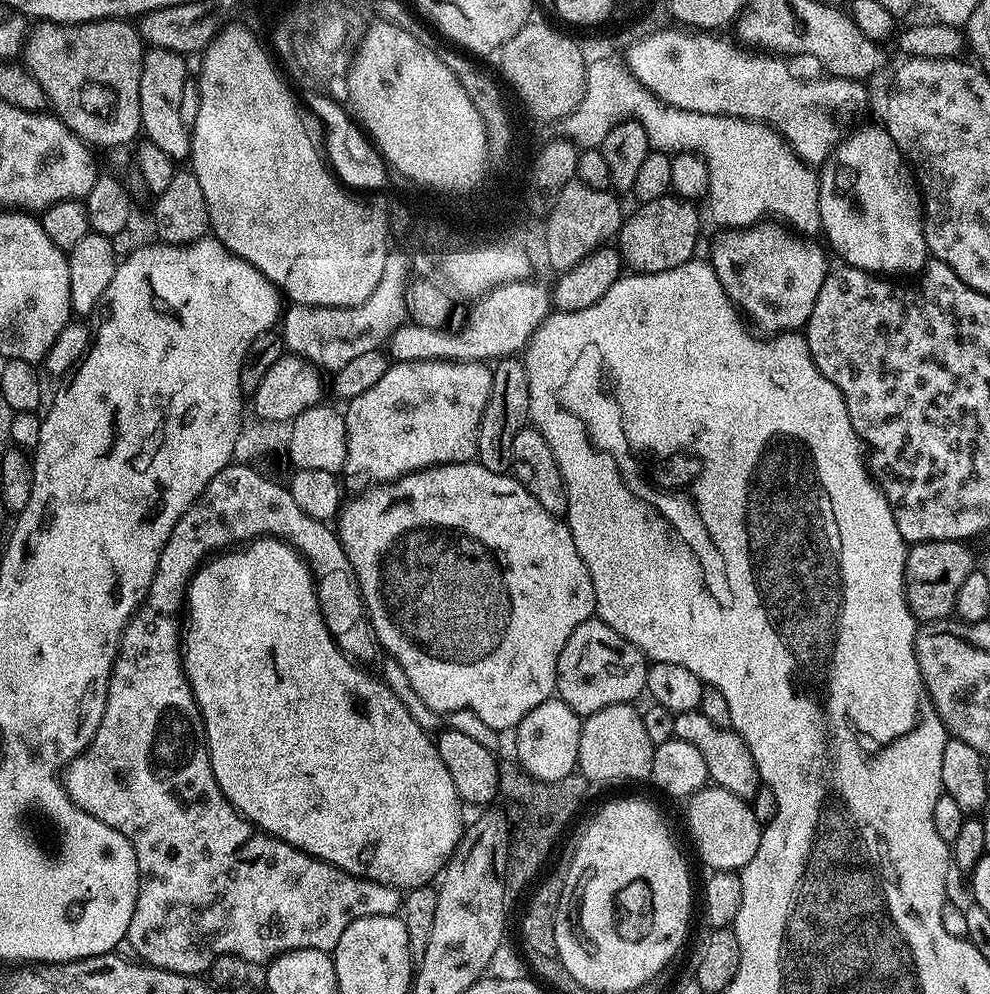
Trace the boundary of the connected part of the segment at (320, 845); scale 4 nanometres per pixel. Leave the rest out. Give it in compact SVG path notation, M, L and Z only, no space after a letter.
M250 540L213 555L196 569L188 582L186 593L186 615L182 620L182 659L188 685L192 687L204 723L204 737L208 743L214 778L222 794L249 825L256 827L257 824L261 833L276 836L282 842L317 856L335 868L379 884L388 884L391 888L407 890L423 884L431 885L437 879L448 857L459 849L460 837L466 831L464 808L455 789L454 779L439 756L435 739L413 718L410 710L406 710L394 690L390 690L390 686L379 675L371 676L367 667L346 655L334 642L330 630L326 630L324 616L320 613L314 573L308 561L287 540Z

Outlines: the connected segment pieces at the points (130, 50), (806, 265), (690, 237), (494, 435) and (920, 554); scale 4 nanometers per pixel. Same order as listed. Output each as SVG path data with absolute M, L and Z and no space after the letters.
M124 18L98 20L91 24L40 22L28 33L22 60L38 86L46 90L49 105L53 109L56 107L55 115L73 134L97 149L120 148L123 144L131 145L137 139L135 136L139 137L142 132L139 86L145 51L146 45L140 38L137 25Z
M774 222L728 230L722 235L712 248L710 263L718 274L718 282L722 282L722 290L726 290L737 309L749 321L752 319L764 334L803 329L814 310L814 302L818 302L818 290L822 290L822 282L830 271L823 252L806 241L809 239L791 234Z
M669 194L662 198L643 201L640 209L632 217L621 223L618 233L618 243L621 255L629 269L641 272L661 272L662 270L674 270L674 266L682 266L686 261L697 255L696 247L700 244L700 212L695 203L690 200L682 200Z
M505 358L495 361L492 368L490 398L486 402L486 410L482 414L476 443L478 462L482 466L486 466L486 470L507 473L511 469L510 446L514 446L514 434L518 434L518 430L522 430L529 423L529 406L530 386L526 378L523 359Z
M927 540L909 547L904 571L904 593L917 621L947 620L956 611L958 590L974 570L972 552L958 540Z

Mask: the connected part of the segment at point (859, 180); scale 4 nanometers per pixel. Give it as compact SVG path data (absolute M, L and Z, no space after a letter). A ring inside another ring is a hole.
M883 126L855 131L836 148L831 160L823 165L820 178L820 226L822 236L841 256L849 268L861 268L864 272L879 274L884 278L904 278L924 271L930 259L924 233L924 206L920 189L914 183L911 171L900 172L906 161L900 155L894 138Z

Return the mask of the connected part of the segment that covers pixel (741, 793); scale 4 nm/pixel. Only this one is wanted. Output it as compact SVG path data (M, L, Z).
M699 710L695 712L677 712L674 718L674 737L682 742L690 742L702 754L706 762L709 781L722 790L730 790L738 798L751 802L761 786L760 775L752 761L746 742L732 728L719 728Z

